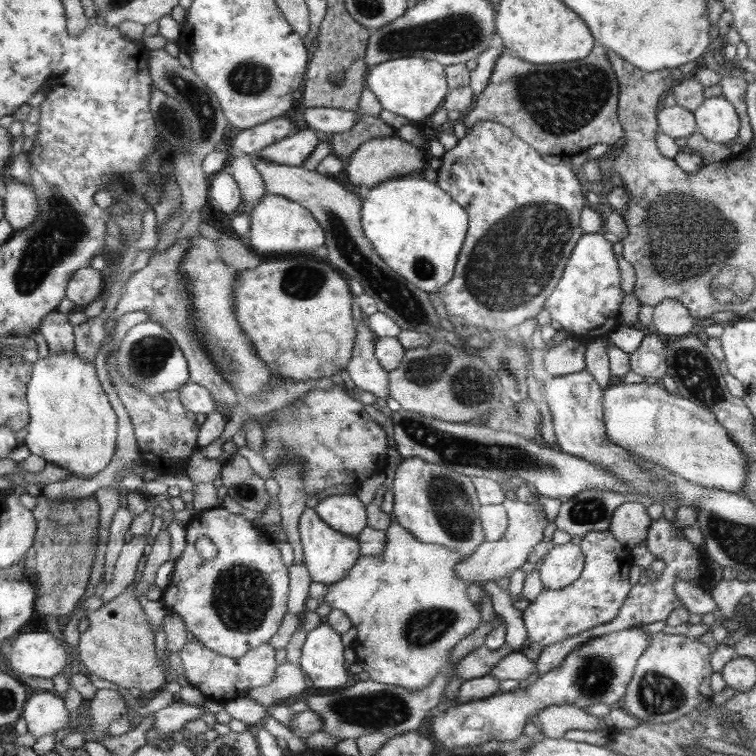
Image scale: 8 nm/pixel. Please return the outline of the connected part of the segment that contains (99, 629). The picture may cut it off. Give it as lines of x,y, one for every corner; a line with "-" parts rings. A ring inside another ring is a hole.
133,584
122,594
94,612
88,612
90,626
78,638
78,652
88,674
96,675
118,687
140,689
145,696
166,686
163,665
156,661
155,634
146,620
146,614
136,599

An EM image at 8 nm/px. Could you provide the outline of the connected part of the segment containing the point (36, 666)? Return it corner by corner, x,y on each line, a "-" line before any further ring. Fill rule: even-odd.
21,631
16,642
3,642
12,671
26,676
50,678
64,672
68,664
66,650
51,633

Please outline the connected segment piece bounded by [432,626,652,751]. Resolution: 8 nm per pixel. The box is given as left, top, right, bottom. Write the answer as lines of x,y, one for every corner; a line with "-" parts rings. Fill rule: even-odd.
632,627
626,630
615,631
594,637
584,645
573,650
565,656
562,664
558,668
546,672
540,676
534,683
530,683
527,688
515,689
511,692
495,693
492,696
482,698
469,703
458,703
457,705
449,704
441,709
441,713
432,720
432,732
434,740
441,744
445,750
460,748
474,748
482,745
482,743
490,740
515,740
523,734
524,726
529,721
531,716
537,715
547,706
552,705
572,705
578,708
586,708
594,706
594,704
607,704
610,706
618,702
622,696
626,694
627,686
633,678
633,672
636,668
637,658
642,656
642,653
648,646
652,635
645,633
642,627

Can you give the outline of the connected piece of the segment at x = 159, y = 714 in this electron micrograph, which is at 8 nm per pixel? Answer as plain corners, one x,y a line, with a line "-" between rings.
174,696
170,705
153,712
154,724
152,726
157,731
157,734
159,734
157,736
158,743
154,746
158,747
157,745
162,742
167,743
170,740
172,732
181,731
187,722
196,720
202,716
205,713
202,707
187,704
184,698

